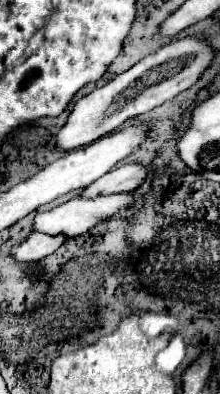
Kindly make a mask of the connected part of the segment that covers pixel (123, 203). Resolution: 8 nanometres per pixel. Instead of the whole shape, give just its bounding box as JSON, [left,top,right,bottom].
[34,190,134,236]

